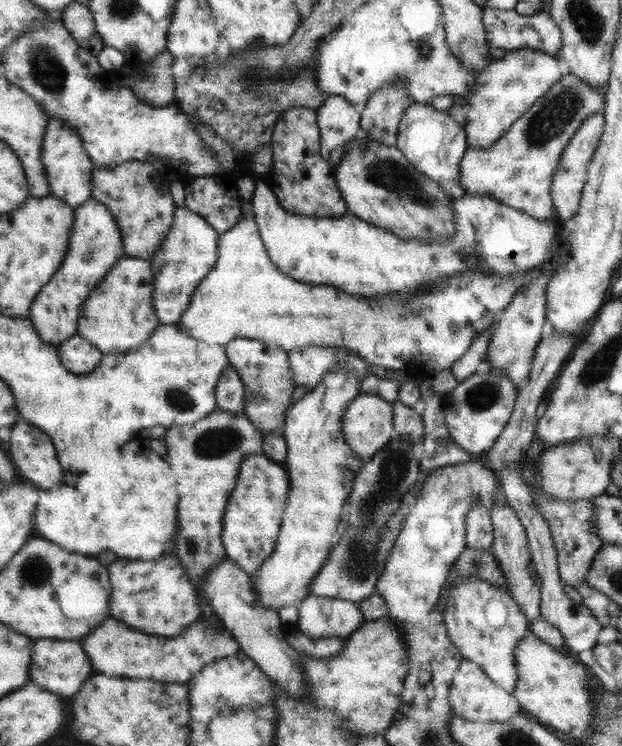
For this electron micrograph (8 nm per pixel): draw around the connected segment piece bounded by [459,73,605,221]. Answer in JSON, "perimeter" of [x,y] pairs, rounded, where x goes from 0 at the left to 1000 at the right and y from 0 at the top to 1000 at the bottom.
{"perimeter":[[[915,98],[904,101],[900,107],[886,115],[871,131],[867,131],[841,154],[836,154],[804,185],[783,200],[752,197],[741,212],[738,249],[741,259],[786,260],[794,268],[852,288],[852,291],[878,296],[892,287],[886,267],[886,247],[894,223],[899,221],[902,206],[924,174],[947,154],[969,147],[973,127],[965,121],[955,121],[944,110]]]}

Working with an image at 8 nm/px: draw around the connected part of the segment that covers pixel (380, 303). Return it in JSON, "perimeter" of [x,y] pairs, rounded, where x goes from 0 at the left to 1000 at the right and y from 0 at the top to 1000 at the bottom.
{"perimeter":[[[391,271],[389,292],[379,298],[379,303],[352,315],[347,355],[315,385],[285,436],[293,448],[338,464],[363,465],[379,453],[402,453],[450,465],[460,472],[492,464],[550,465],[572,472],[593,487],[621,495],[650,496],[661,505],[680,505],[701,493],[727,491],[759,464],[775,441],[793,437],[830,390],[842,379],[871,370],[875,354],[859,358],[839,371],[801,371],[762,359],[686,381],[658,397],[598,401],[577,394],[555,394],[535,383],[492,381],[452,367],[436,351],[418,319],[404,271]]]}

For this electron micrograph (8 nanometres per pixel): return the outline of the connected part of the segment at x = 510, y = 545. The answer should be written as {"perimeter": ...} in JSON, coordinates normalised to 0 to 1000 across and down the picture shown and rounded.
{"perimeter":[[[807,661],[793,668],[789,698],[794,717],[789,739],[796,743],[797,751],[802,753],[802,760],[812,769],[812,776],[815,777],[814,794],[830,806],[836,818],[841,818],[850,834],[850,845],[868,858],[894,867],[902,875],[920,875],[908,866],[908,855],[892,838],[886,834],[878,834],[868,827],[868,784],[859,780],[859,773],[854,771],[854,743],[844,708]]]}

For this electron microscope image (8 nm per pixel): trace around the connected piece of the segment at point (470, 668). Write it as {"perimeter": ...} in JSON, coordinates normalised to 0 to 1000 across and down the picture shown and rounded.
{"perimeter":[[[746,882],[740,886],[736,898],[728,903],[723,917],[722,941],[730,958],[756,968],[814,968],[839,957],[839,950],[825,932],[801,921],[773,897],[773,893]]]}

